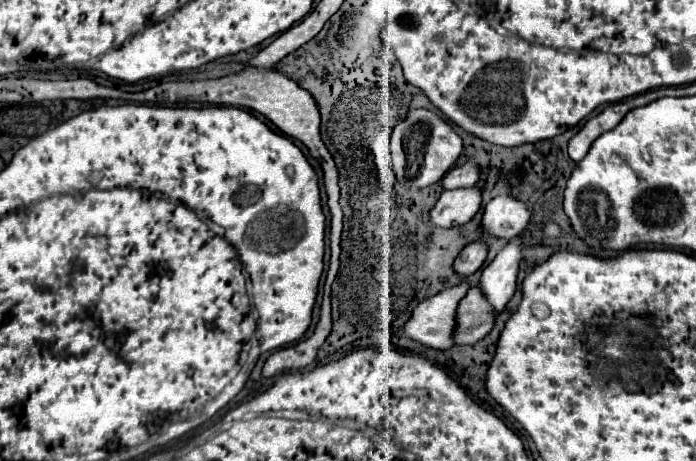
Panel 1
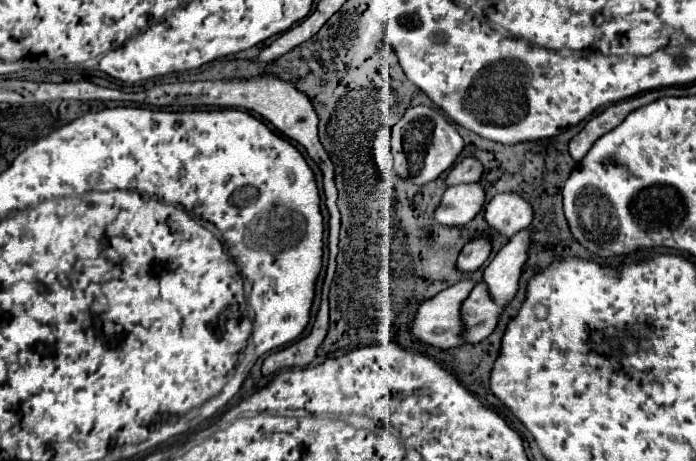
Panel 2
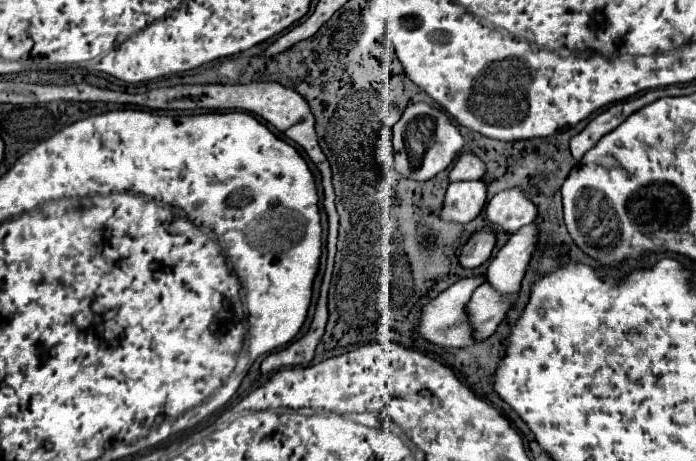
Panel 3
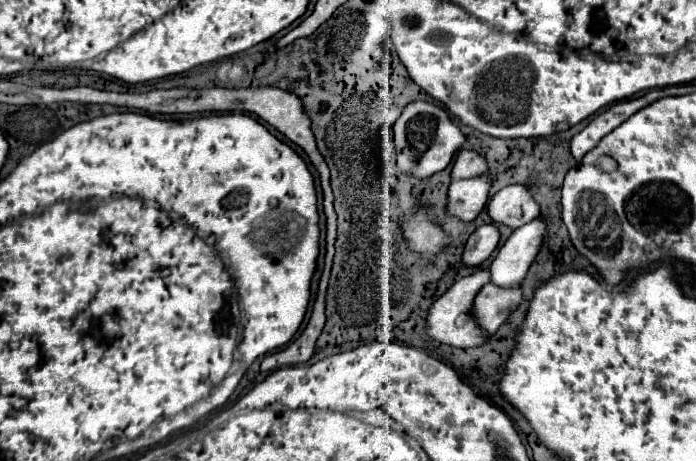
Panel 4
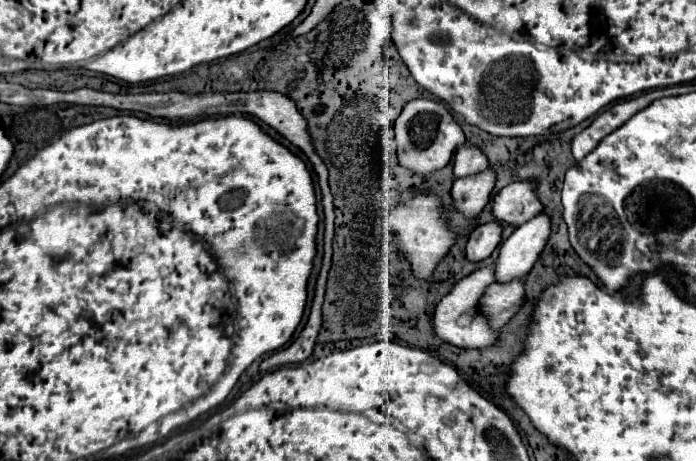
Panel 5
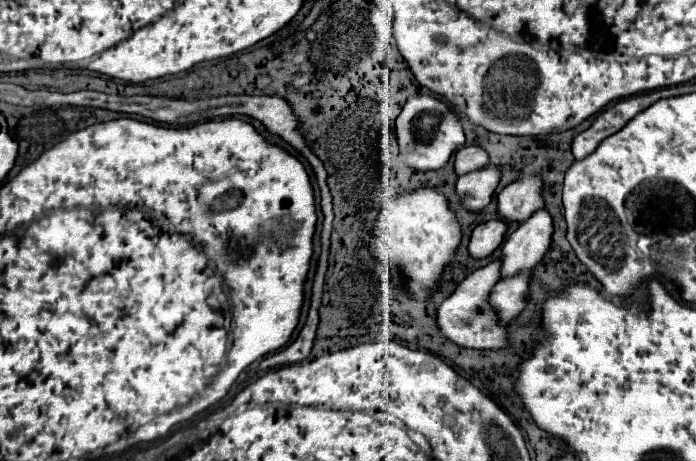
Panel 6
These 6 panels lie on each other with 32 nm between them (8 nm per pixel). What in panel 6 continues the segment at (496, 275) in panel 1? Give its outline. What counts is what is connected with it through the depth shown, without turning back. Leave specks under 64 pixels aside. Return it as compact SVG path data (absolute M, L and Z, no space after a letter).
M546 208L536 210L502 246L502 278L520 270L532 270L552 244L552 216Z

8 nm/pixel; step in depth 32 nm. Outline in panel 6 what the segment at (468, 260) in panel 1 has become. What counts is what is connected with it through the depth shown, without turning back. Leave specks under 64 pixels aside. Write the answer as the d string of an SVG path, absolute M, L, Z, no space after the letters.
M502 218L488 220L472 230L472 238L468 244L468 250L474 258L486 258L490 256L504 240L504 234L508 230L508 222Z

